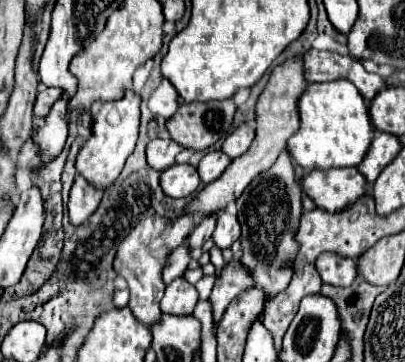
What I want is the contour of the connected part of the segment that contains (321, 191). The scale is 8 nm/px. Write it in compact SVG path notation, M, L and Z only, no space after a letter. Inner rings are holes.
M358 168L314 170L302 178L300 186L318 208L328 212L340 212L366 194L366 178Z

